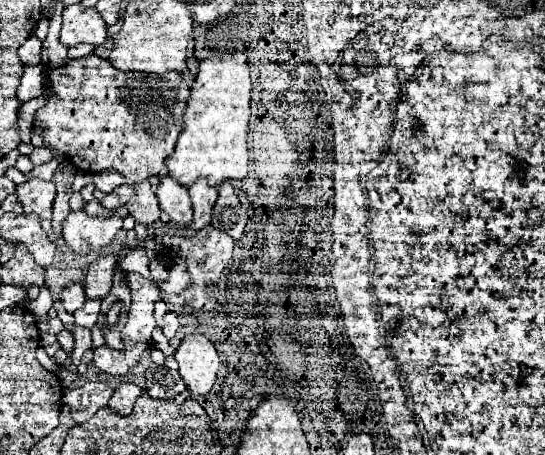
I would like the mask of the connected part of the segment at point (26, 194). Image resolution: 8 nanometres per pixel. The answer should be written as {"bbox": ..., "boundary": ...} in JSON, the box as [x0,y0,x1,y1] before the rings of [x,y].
{"bbox":[16,178,56,232],"boundary":[[[32,178],[16,186],[16,196],[24,206],[24,214],[38,214],[42,218],[42,228],[48,232],[52,222],[52,202],[56,198],[54,182]]]}

